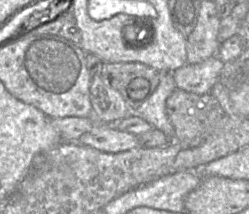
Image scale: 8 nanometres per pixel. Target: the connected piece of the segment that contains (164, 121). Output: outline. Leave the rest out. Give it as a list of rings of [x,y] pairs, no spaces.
[[[172,72],[163,73],[161,81],[154,93],[140,111],[136,112],[153,128],[162,131],[171,141],[174,139],[174,128],[166,114],[166,100],[176,89]]]

